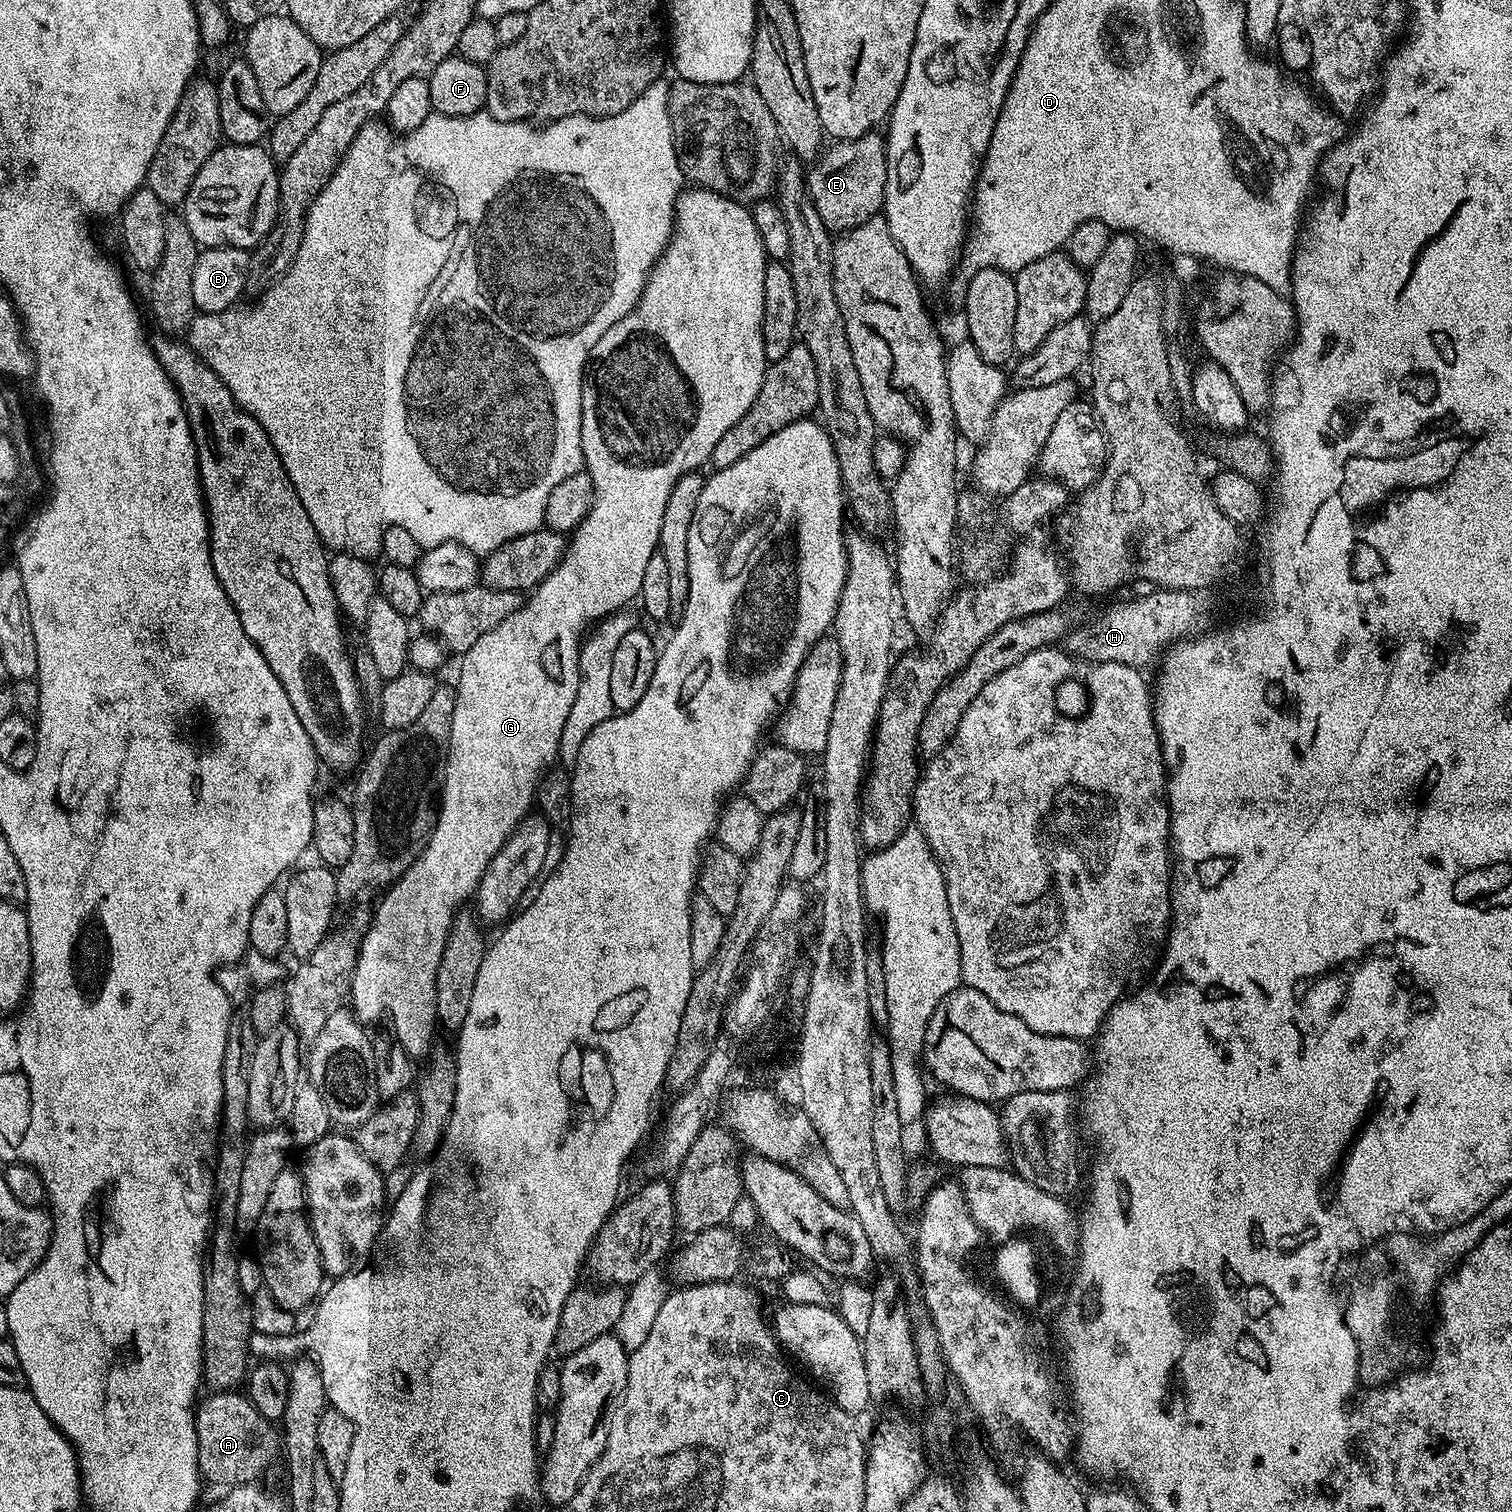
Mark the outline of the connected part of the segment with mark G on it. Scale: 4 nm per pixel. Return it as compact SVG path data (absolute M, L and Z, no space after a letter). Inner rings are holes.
M695 186L681 191L680 196L676 200L676 223L672 230L672 237L668 239L668 247L660 255L656 265L653 266L648 274L648 281L640 295L640 301L634 306L634 310L630 310L630 314L626 314L626 318L622 318L618 322L614 322L614 326L610 326L610 330L606 330L606 334L602 334L602 338L598 338L598 342L594 346L592 355L588 361L588 366L584 370L584 381L582 382L582 454L584 455L584 468L590 474L592 485L594 486L594 498L592 499L592 508L586 514L584 521L577 526L576 531L571 533L570 539L567 541L564 557L560 559L560 564L552 573L544 579L536 588L531 589L530 595L521 603L518 610L514 610L514 614L510 614L510 618L506 618L502 622L498 622L498 626L494 626L494 630L490 630L486 634L482 634L482 638L478 638L478 642L474 642L474 646L470 646L470 650L463 653L459 657L460 660L460 681L454 684L456 689L456 705L454 706L454 718L452 719L452 729L450 730L450 738L448 739L448 760L444 764L444 783L442 791L438 797L438 811L436 814L436 825L428 839L428 845L425 846L424 852L410 866L410 870L406 870L396 879L395 884L391 885L383 893L384 897L380 900L380 905L376 908L376 917L372 920L368 932L363 933L360 941L360 953L356 959L356 969L354 970L354 978L352 979L352 991L350 993L350 1008L355 1013L356 1018L364 1026L371 1026L375 1020L388 1020L388 1024L392 1027L391 1035L394 1037L395 1043L398 1045L399 1051L404 1052L411 1058L424 1056L428 1052L428 1047L432 1044L432 1035L438 1032L438 1021L436 1018L436 975L438 974L438 962L442 962L442 950L448 941L448 935L452 929L452 922L456 919L458 913L465 907L464 904L473 899L476 895L476 888L482 882L482 874L486 874L486 866L490 866L490 862L494 858L494 854L498 854L502 850L502 846L506 842L506 838L510 838L513 830L523 822L524 817L533 811L534 801L536 798L536 787L540 785L540 780L544 777L545 772L549 771L557 763L560 755L560 739L562 738L562 726L566 726L566 717L570 715L570 706L574 706L574 694L578 694L578 658L580 657L580 645L582 637L589 631L590 626L611 616L621 610L627 609L628 603L635 601L640 595L640 587L642 586L642 577L646 571L646 562L650 562L650 558L658 551L660 543L660 531L662 530L662 513L666 510L666 498L670 498L670 490L674 488L678 478L682 478L687 472L694 472L703 469L703 464L707 465L712 459L712 451L714 446L718 446L718 438L722 438L722 434L726 434L726 430L730 430L730 426L734 426L734 422L738 422L738 418L742 418L742 414L746 414L746 410L750 410L750 406L754 402L754 398L758 398L758 390L762 386L762 378L766 361L764 351L762 350L762 278L764 277L764 265L766 257L764 255L764 247L762 246L762 238L758 234L758 226L754 226L754 218L751 211L745 205L739 204L736 200L731 200L725 196L719 196L718 193L712 192L708 188L697 188Z

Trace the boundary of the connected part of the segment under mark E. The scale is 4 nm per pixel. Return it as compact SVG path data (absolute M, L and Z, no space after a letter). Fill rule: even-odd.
M873 130L862 138L833 143L833 148L829 147L809 167L813 167L809 172L807 169L808 193L814 202L814 210L818 210L818 218L822 218L833 234L843 234L881 215L886 194L888 154L885 137L878 133Z

